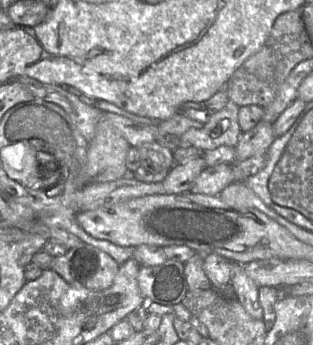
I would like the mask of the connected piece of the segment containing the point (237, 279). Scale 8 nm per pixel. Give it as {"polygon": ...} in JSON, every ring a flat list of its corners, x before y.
{"polygon":[[233,263,230,284,236,293,236,299,246,312,254,319,263,319,259,304,259,287,247,276,243,265]]}

